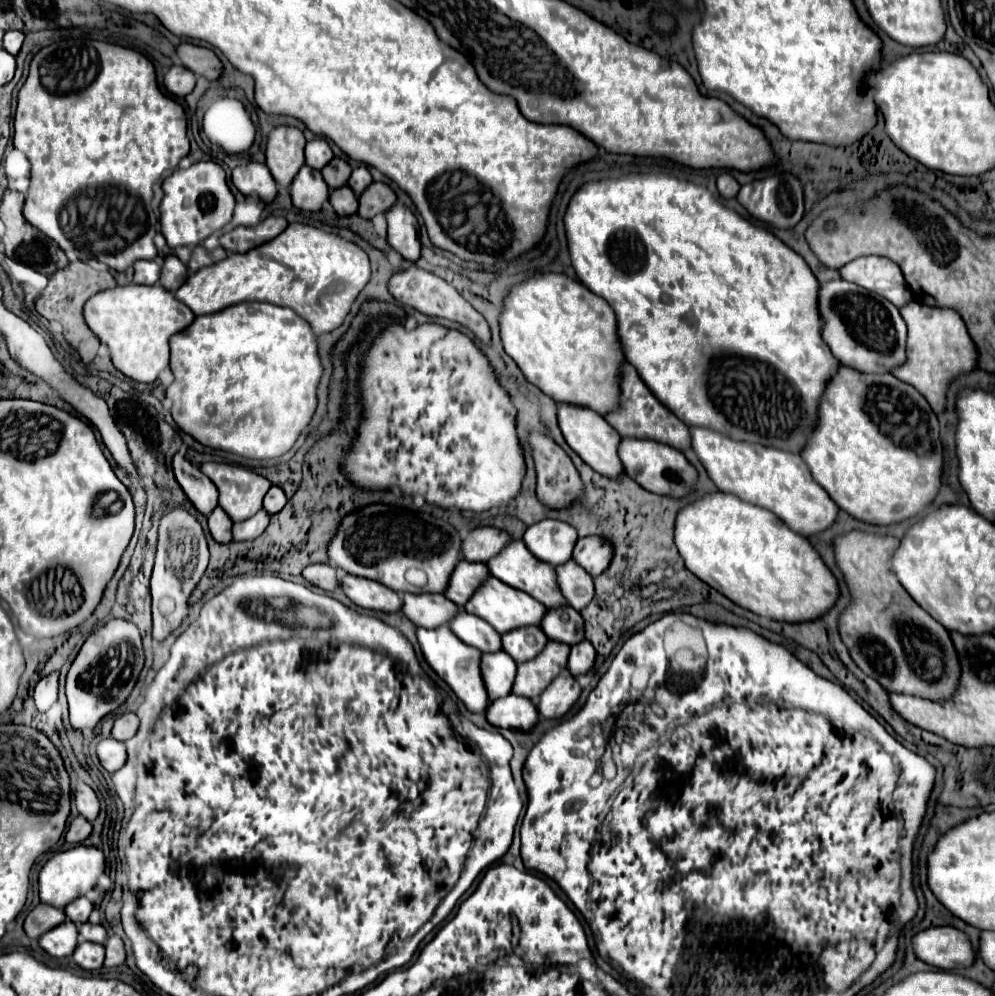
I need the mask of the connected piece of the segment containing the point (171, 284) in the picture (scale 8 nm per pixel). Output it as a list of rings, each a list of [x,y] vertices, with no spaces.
[[[168,255],[164,259],[164,277],[160,277],[160,285],[176,293],[176,289],[180,289],[180,285],[184,285],[186,279],[188,279],[188,267],[176,255]]]

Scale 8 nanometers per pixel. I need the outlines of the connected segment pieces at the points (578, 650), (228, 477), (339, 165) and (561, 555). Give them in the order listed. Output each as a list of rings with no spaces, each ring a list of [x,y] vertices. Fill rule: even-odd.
[[[582,639],[580,643],[572,645],[570,649],[570,657],[568,657],[568,671],[576,677],[576,675],[582,675],[586,673],[592,665],[594,665],[594,659],[596,659],[596,651],[592,647],[590,641]]]
[[[208,461],[208,463],[202,463],[202,471],[218,487],[218,491],[220,491],[220,503],[218,505],[228,513],[228,517],[232,521],[244,521],[244,519],[252,517],[254,513],[258,513],[262,509],[264,495],[272,487],[272,483],[266,477],[262,477],[262,475],[258,475],[254,471],[248,471],[244,467],[238,467],[238,465]]]
[[[334,157],[334,159],[322,169],[322,177],[324,177],[324,181],[328,183],[330,189],[338,189],[340,185],[346,185],[350,171],[352,171],[352,167],[350,167],[342,157]]]
[[[544,519],[530,525],[524,533],[526,547],[544,563],[560,565],[572,557],[572,545],[578,535],[572,525],[556,519]]]

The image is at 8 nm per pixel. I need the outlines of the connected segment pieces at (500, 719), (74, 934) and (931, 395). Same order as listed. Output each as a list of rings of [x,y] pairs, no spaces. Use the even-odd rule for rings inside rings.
[[[514,693],[496,699],[486,709],[486,719],[494,727],[504,729],[516,729],[516,731],[528,731],[534,727],[538,717],[536,705],[526,697],[516,697]]]
[[[66,919],[62,925],[44,933],[38,939],[38,943],[52,957],[68,957],[74,953],[76,945],[78,945],[78,929],[72,921]]]
[[[908,301],[900,307],[900,315],[908,325],[908,343],[906,343],[906,361],[892,369],[892,373],[912,385],[930,407],[940,413],[944,411],[944,395],[948,381],[962,373],[970,371],[976,365],[976,347],[966,331],[964,321],[954,309],[948,307],[930,307],[920,301]]]

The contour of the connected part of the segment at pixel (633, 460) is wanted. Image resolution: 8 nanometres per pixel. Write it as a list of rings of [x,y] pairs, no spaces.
[[[622,437],[618,445],[618,457],[624,465],[624,471],[630,479],[652,493],[672,493],[672,497],[682,497],[692,491],[696,483],[696,469],[686,461],[686,457],[664,443],[652,439],[636,439],[636,437]]]

